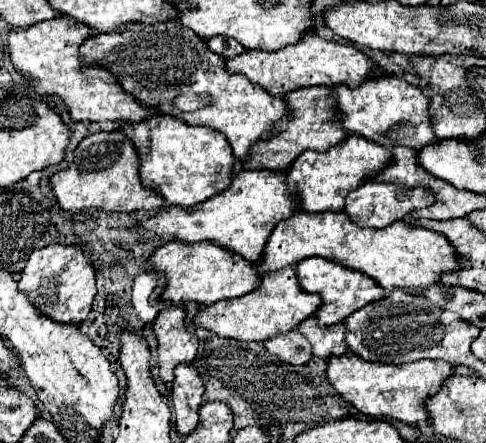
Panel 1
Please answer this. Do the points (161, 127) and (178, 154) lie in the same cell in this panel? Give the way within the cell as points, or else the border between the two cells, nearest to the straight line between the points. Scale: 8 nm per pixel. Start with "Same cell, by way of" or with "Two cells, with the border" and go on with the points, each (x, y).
Same cell, by way of (172, 145)

